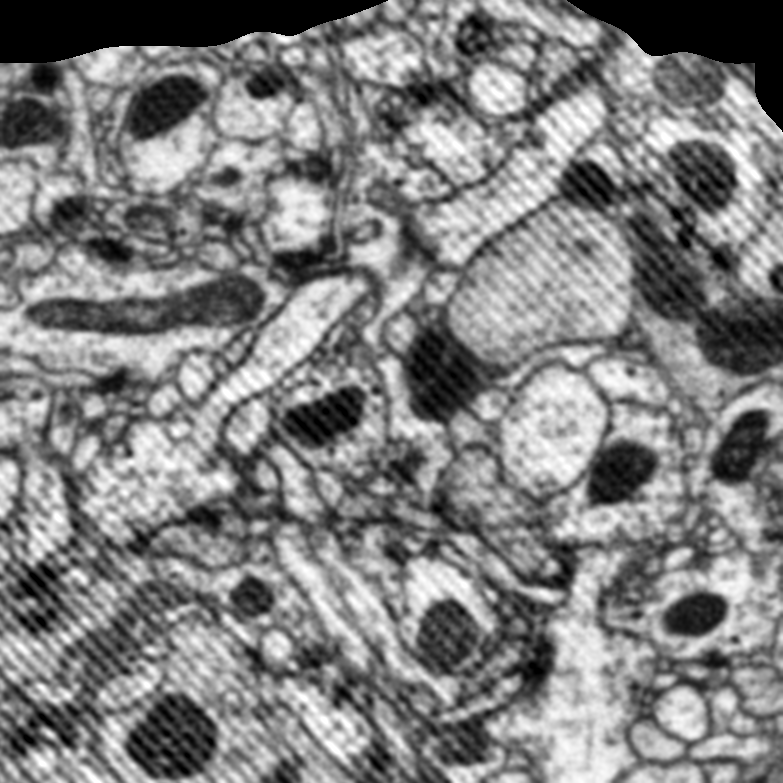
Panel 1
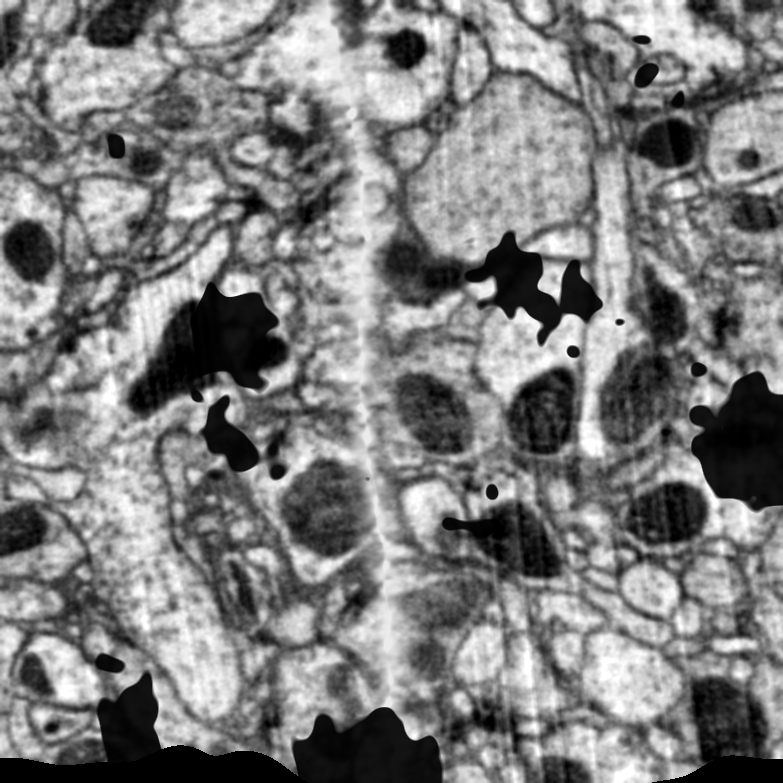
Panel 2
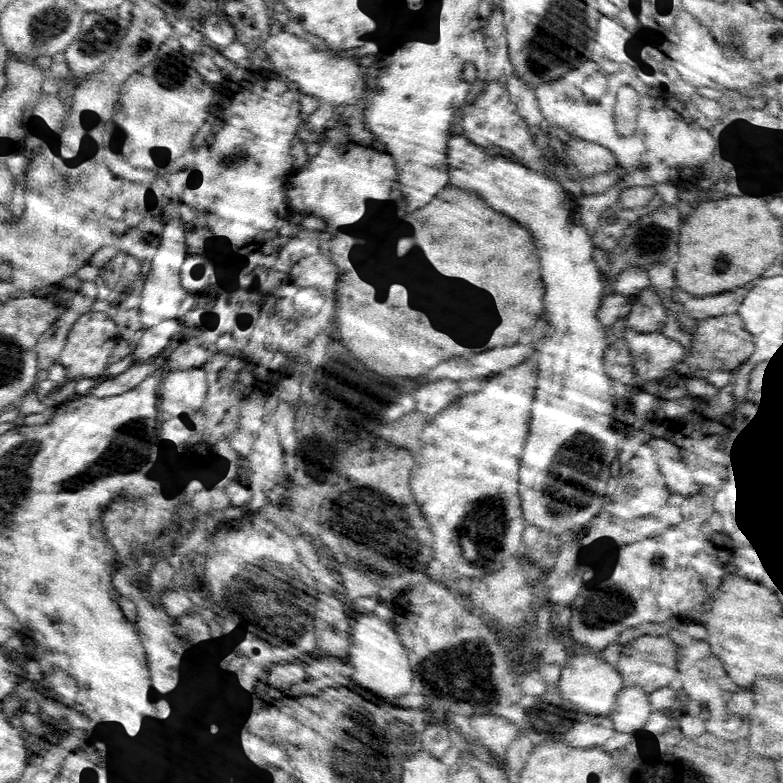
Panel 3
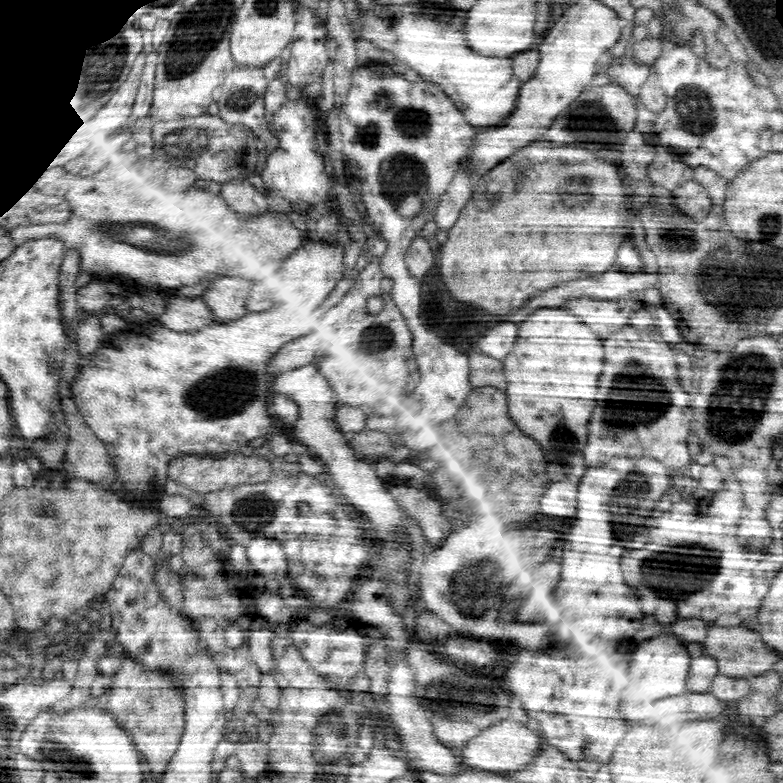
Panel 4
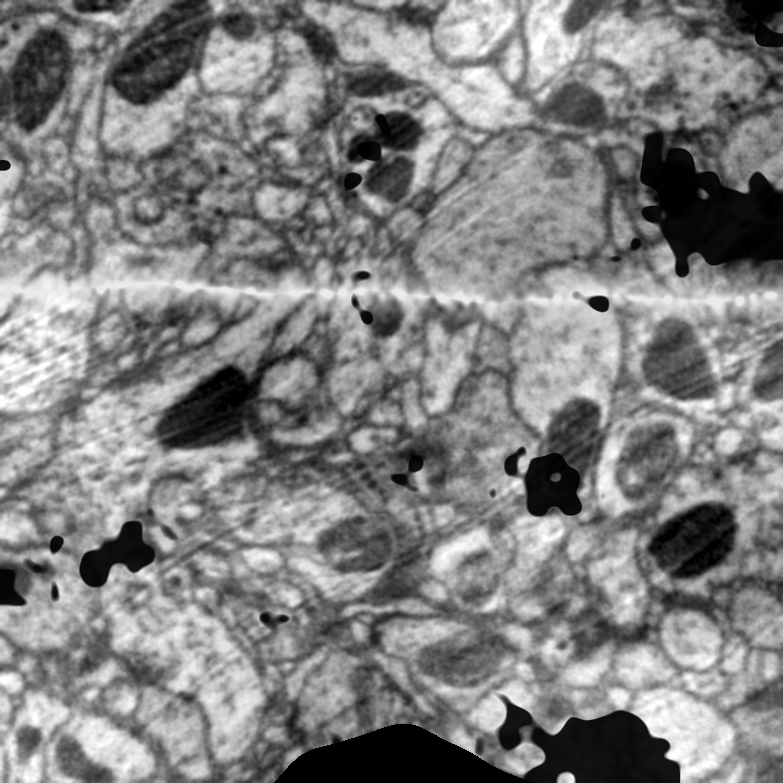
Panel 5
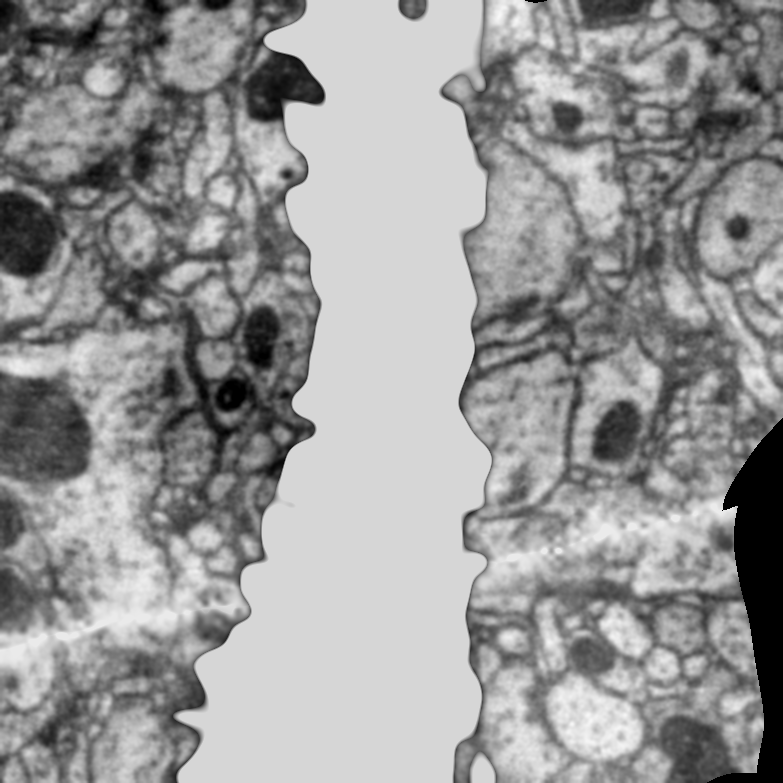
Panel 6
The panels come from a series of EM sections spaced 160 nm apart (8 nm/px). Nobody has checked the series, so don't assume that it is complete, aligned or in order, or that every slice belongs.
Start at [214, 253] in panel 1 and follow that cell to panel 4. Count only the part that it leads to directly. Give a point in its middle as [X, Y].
[244, 199]

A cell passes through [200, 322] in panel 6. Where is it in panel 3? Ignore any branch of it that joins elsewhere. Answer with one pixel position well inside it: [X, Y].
[183, 391]

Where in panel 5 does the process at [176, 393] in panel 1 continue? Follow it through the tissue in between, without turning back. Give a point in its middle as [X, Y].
[200, 330]

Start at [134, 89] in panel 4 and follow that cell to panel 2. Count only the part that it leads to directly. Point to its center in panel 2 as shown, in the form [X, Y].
[58, 19]

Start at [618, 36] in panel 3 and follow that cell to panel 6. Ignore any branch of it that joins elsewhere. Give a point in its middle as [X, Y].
[698, 14]

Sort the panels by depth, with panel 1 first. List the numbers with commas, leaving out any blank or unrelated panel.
1, 4, 5, 2, 3, 6

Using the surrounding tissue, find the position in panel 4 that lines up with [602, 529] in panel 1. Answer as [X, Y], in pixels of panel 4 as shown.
[608, 468]

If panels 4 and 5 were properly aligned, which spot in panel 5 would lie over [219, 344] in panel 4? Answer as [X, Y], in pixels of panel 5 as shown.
[215, 363]

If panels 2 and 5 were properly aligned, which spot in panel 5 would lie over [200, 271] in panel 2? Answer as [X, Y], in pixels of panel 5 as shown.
[242, 343]

